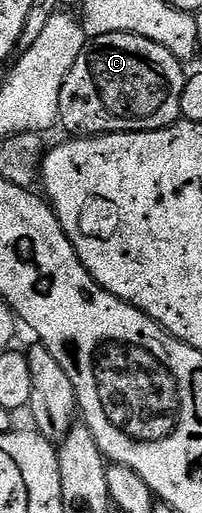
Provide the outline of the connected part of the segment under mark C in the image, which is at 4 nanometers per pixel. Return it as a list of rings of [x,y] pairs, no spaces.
[[[137,34],[91,39],[78,56],[60,97],[60,122],[76,136],[161,130],[181,121],[185,67],[162,44]]]

